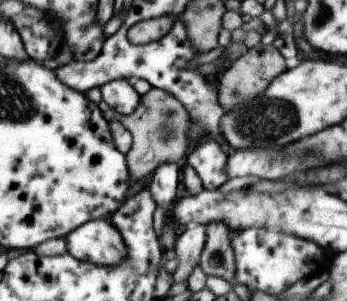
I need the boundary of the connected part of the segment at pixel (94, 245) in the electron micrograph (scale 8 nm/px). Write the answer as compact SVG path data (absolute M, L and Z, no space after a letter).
M93 219L64 239L65 250L78 261L99 266L117 266L128 258L120 234L104 219Z

